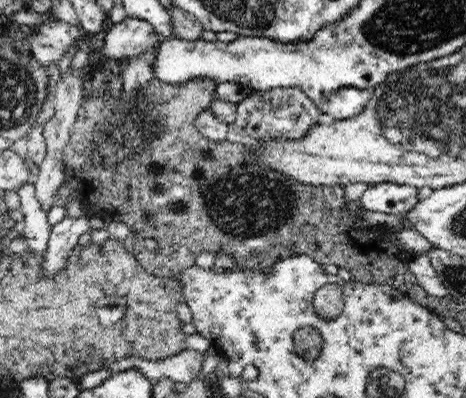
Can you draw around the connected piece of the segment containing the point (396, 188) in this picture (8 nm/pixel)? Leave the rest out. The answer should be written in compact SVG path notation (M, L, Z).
M396 182L370 184L359 197L361 204L370 211L407 215L419 203L418 188L398 185Z

